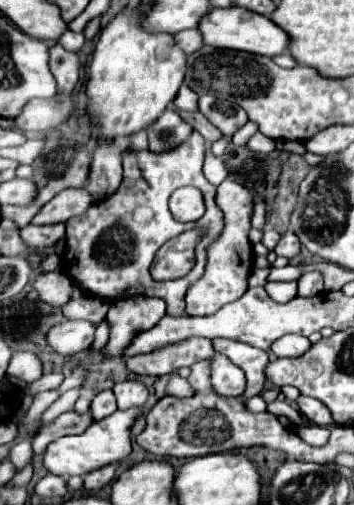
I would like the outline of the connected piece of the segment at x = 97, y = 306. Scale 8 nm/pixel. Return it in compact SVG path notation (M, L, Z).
M73 283L73 297L63 307L63 315L67 319L83 319L99 325L109 311L109 301L101 297L89 297L77 283Z

